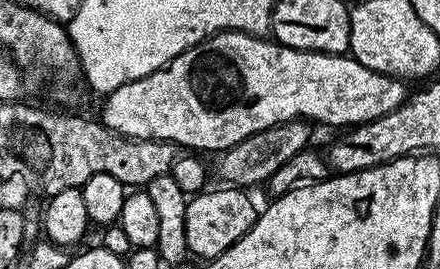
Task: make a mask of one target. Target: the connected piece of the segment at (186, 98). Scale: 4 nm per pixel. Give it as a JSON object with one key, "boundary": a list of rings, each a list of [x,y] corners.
{"boundary":[[[219,31],[218,34],[203,39],[195,47],[190,47],[184,53],[180,53],[171,63],[167,63],[162,70],[154,71],[151,75],[145,75],[131,83],[120,85],[120,89],[116,89],[111,95],[105,96],[103,103],[106,104],[102,107],[100,121],[108,129],[126,135],[130,139],[166,139],[169,143],[177,143],[179,148],[182,149],[193,149],[198,153],[206,153],[202,151],[221,153],[229,147],[235,147],[240,141],[244,141],[244,137],[252,137],[252,133],[267,131],[269,127],[275,127],[277,123],[291,123],[293,119],[313,121],[315,124],[317,124],[316,122],[327,123],[330,127],[342,127],[338,129],[346,129],[351,125],[360,123],[371,123],[373,119],[379,119],[381,115],[392,113],[392,109],[399,107],[408,98],[406,87],[407,84],[403,80],[395,79],[392,75],[376,73],[372,69],[357,63],[349,54],[325,55],[319,51],[301,51],[300,49],[283,47],[277,41],[249,35],[243,31]]]}

